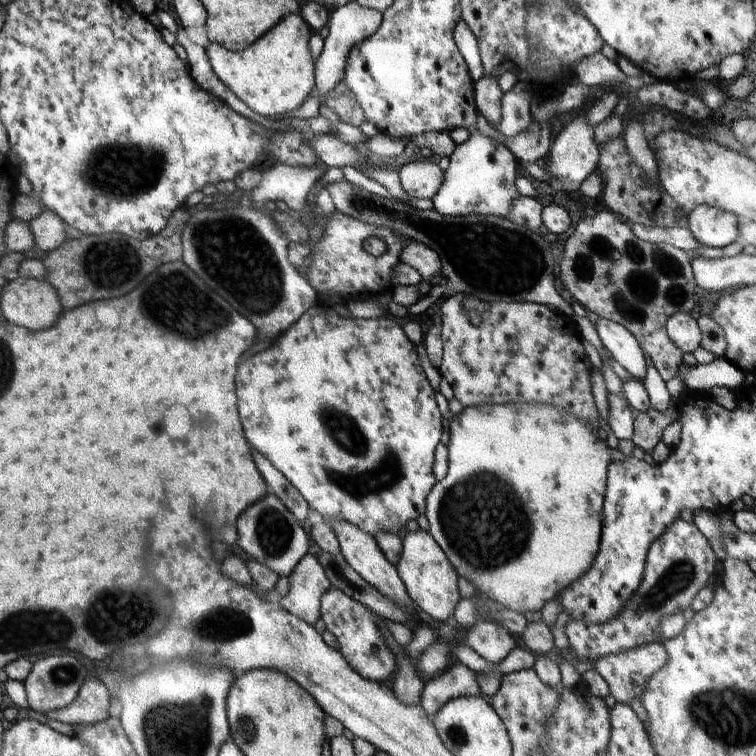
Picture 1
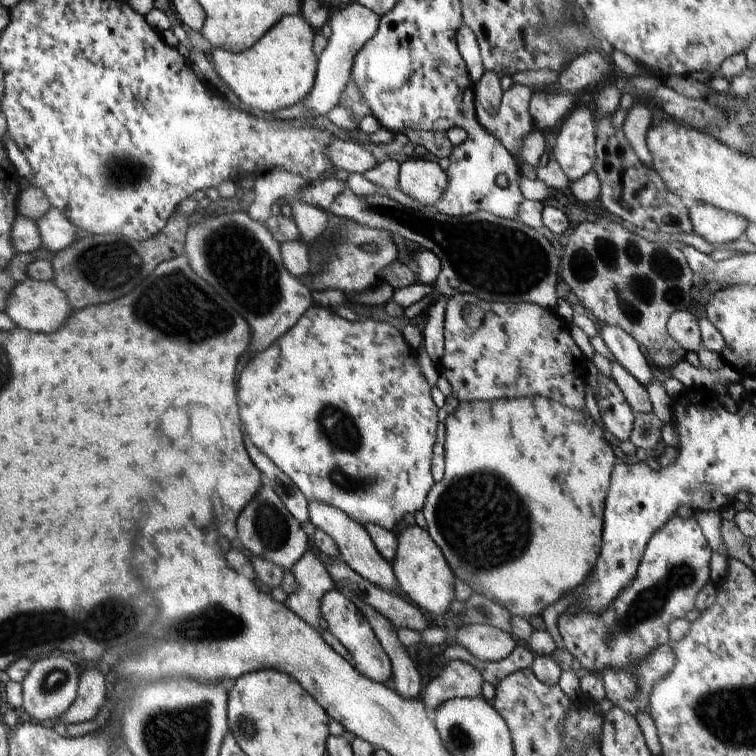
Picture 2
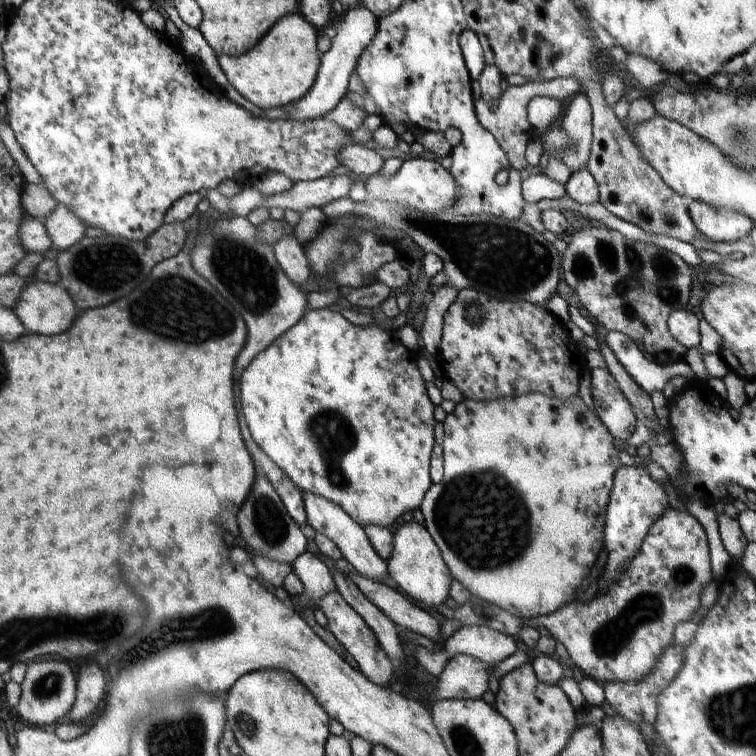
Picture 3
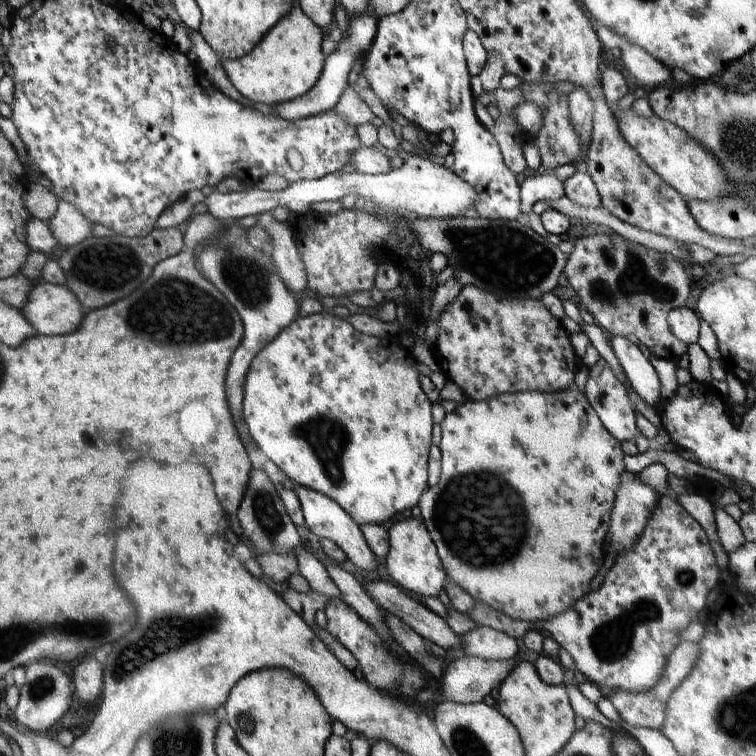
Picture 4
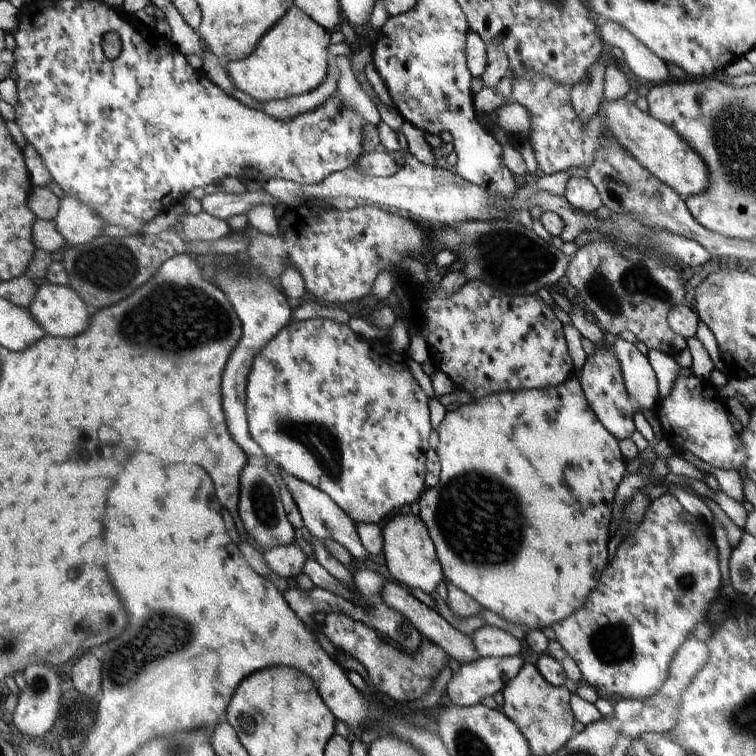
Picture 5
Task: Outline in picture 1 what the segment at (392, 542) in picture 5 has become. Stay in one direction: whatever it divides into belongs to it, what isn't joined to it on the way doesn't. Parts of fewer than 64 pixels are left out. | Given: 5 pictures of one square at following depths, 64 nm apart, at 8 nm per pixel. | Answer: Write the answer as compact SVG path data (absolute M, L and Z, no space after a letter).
M418 528L418 530L406 534L402 540L402 554L400 554L400 562L398 562L396 570L408 596L428 616L432 616L438 622L449 621L461 598L460 592L458 592L459 576L452 568L450 560L446 558L446 553L436 544L436 540L428 531Z

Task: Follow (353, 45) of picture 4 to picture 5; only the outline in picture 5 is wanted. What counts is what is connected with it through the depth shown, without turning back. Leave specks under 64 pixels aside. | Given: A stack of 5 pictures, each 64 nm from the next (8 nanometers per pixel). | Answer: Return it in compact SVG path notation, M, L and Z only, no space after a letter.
M331 61L330 70L318 88L306 94L290 96L290 98L260 102L262 112L280 120L290 120L304 112L318 110L320 106L324 106L328 100L332 100L336 94L339 94L337 76L337 69Z

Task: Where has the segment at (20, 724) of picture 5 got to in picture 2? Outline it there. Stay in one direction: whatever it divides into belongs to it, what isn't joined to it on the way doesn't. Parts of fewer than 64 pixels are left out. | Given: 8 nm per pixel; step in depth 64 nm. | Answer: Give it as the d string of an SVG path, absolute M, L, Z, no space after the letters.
M64 654L42 656L33 661L22 685L22 708L32 718L32 721L41 723L48 719L57 719L64 714L77 698L77 683L81 662Z

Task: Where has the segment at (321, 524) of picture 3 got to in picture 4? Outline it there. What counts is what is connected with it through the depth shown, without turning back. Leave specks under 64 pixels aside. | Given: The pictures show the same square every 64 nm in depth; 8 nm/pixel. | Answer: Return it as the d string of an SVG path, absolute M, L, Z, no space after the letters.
M292 482L294 492L298 496L298 502L300 502L300 508L302 508L302 514L304 515L304 520L306 526L310 529L311 532L314 532L319 538L325 538L332 540L338 544L344 554L346 554L348 560L360 568L360 570L376 570L378 568L378 558L377 556L368 548L366 544L366 539L362 536L360 532L360 524L354 522L352 517L334 500L316 492L316 490L310 490L298 482Z

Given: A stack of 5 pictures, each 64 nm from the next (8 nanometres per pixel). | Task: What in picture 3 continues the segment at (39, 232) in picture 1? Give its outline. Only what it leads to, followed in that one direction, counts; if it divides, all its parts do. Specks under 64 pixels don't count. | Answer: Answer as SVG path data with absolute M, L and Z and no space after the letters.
M56 205L52 214L42 220L50 242L58 250L66 250L85 237L86 226L80 218L76 218L66 206Z

